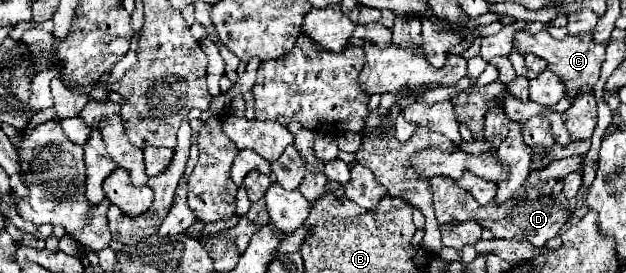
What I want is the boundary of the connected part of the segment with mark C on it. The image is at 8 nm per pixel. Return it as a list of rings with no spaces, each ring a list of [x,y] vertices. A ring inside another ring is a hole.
[[[519,29],[519,31],[515,31],[513,49],[517,49],[523,55],[533,53],[537,57],[543,57],[547,61],[547,67],[563,81],[565,97],[569,97],[569,101],[575,101],[575,97],[577,97],[577,93],[573,93],[573,91],[579,91],[581,87],[595,87],[595,83],[599,81],[601,63],[605,59],[605,47],[603,45],[593,45],[591,35],[585,35],[585,37],[567,35],[563,41],[557,41],[547,31],[541,31],[541,33],[533,35],[525,29]]]

